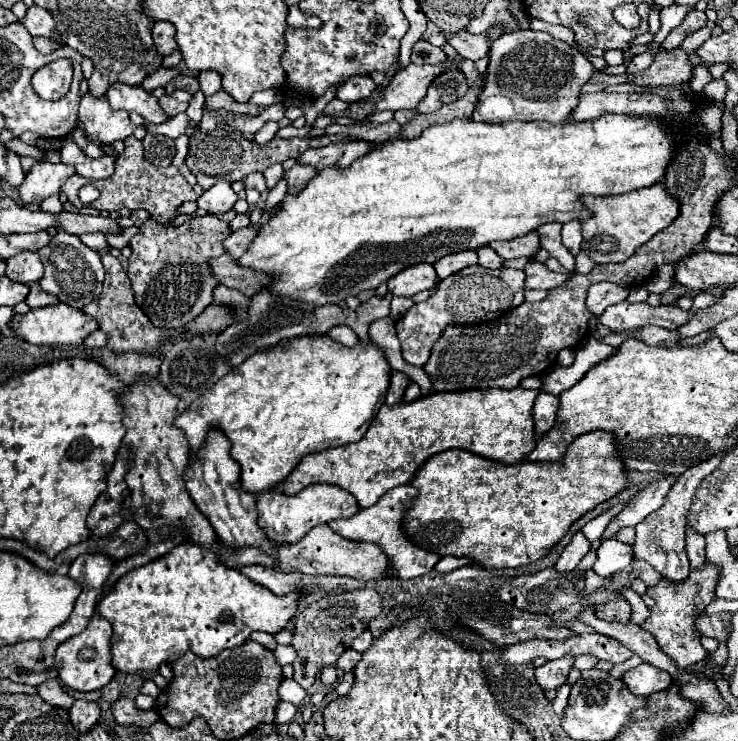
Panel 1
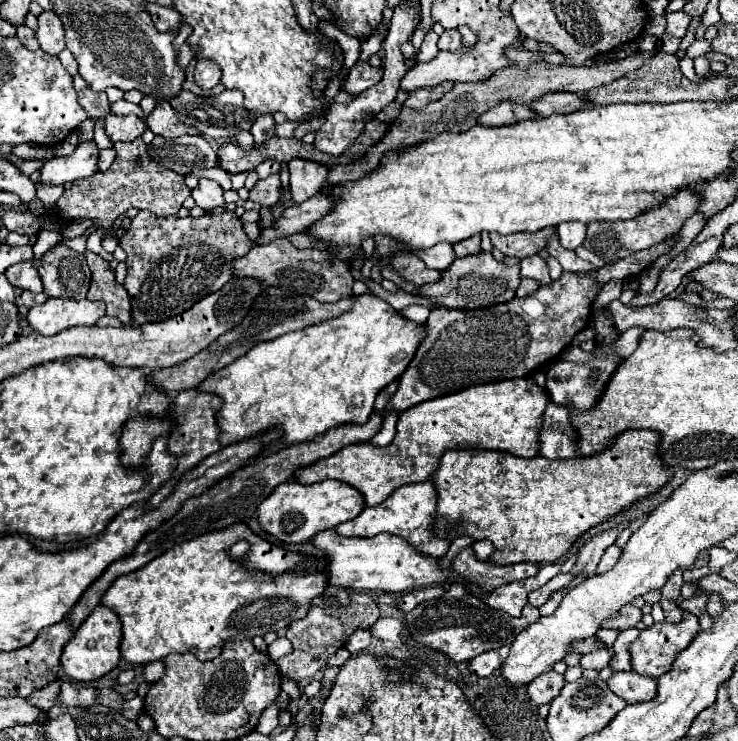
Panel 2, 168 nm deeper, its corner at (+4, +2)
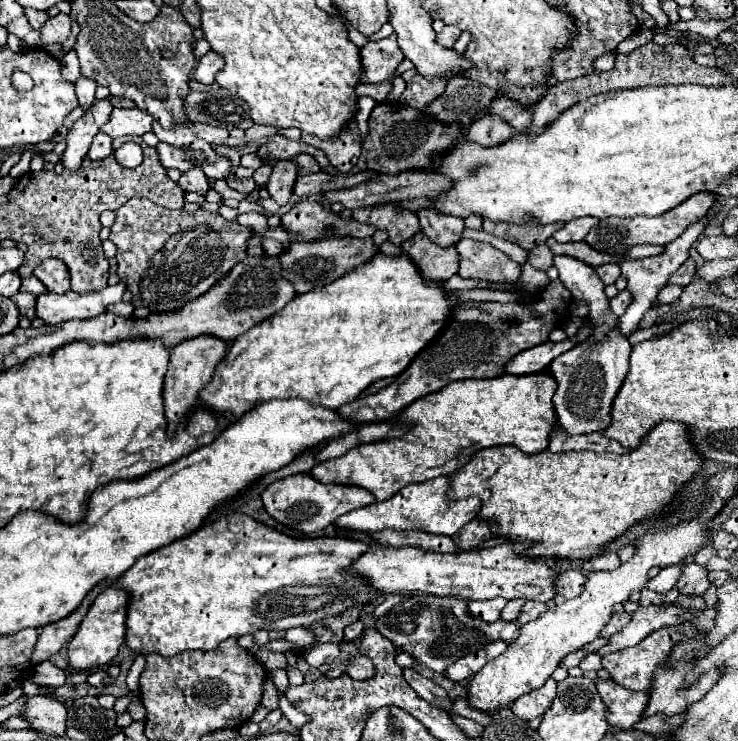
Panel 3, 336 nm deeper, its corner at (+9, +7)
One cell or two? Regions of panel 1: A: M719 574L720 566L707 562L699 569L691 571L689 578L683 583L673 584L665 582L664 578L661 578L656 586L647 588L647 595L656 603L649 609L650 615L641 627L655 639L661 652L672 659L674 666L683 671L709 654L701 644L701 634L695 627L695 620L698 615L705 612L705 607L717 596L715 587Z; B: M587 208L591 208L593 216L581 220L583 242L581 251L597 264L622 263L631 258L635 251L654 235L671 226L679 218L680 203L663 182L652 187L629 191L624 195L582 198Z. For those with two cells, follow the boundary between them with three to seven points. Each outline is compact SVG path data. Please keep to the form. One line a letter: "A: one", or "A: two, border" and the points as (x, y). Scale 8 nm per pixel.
A: one
B: one

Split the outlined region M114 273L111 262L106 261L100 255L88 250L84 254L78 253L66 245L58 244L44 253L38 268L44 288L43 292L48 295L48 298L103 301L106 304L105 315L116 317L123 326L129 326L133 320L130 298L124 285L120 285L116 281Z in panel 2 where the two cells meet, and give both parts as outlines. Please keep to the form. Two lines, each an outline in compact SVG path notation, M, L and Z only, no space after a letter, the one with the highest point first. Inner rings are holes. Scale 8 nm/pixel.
M55 244L42 256L38 274L48 298L87 299L92 271L84 254L66 245Z
M88 250L85 251L84 257L92 271L92 281L87 299L103 301L106 304L105 315L116 317L123 326L129 326L133 320L130 298L124 285L120 285L116 281L111 262Z

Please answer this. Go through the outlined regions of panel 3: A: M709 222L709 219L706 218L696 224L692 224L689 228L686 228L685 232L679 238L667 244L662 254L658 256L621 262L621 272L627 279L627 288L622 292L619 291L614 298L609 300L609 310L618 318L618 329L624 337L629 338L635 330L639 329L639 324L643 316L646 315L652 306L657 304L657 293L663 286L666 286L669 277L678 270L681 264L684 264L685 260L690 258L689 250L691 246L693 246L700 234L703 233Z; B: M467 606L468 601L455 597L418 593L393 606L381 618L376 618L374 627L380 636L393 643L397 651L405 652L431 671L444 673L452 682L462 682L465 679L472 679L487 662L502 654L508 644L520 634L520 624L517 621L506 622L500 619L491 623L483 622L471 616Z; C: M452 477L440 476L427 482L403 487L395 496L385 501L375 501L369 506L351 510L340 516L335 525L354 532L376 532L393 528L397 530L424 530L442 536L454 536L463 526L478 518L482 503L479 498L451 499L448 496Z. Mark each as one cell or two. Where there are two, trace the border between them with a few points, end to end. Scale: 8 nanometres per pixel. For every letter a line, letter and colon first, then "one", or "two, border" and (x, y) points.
A: two, border (626, 288), (630, 293), (631, 301), (618, 319)
B: two, border (507, 645), (502, 639), (495, 639), (485, 643), (456, 659), (444, 670), (444, 673)
C: one

